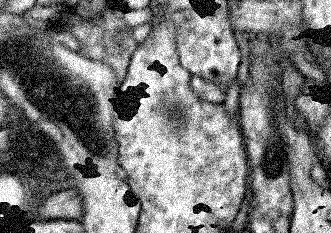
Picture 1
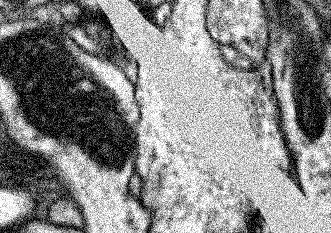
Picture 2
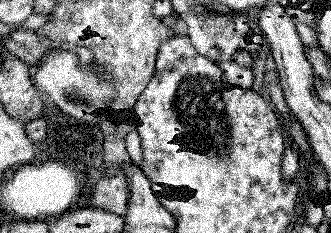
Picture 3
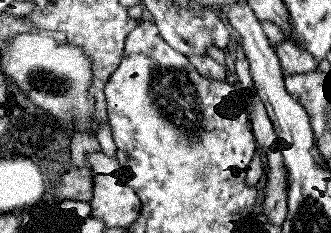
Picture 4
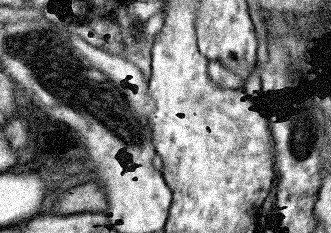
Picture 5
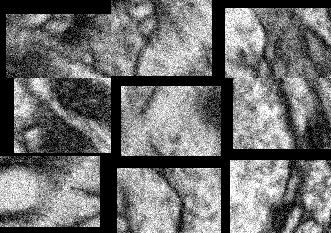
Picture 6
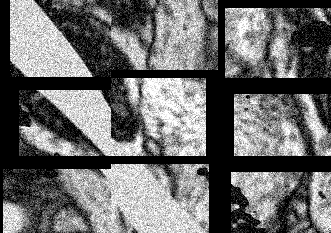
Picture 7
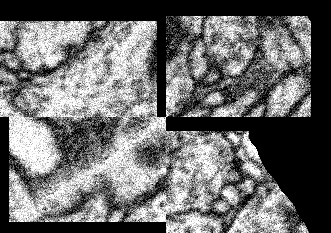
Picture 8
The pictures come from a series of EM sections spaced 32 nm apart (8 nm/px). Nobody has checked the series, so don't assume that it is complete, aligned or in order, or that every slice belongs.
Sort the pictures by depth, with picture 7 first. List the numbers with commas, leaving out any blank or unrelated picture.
7, 2, 5, 1, 6, 8, 4, 3

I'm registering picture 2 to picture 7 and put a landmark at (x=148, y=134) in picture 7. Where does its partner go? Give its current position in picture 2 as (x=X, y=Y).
(x=138, y=166)

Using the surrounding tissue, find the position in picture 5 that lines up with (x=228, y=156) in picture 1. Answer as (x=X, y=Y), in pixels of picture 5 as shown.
(x=256, y=138)

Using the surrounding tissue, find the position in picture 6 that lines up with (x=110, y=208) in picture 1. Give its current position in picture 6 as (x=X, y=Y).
(x=151, y=204)

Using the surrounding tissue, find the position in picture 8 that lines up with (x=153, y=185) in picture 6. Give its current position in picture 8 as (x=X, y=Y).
(x=77, y=29)

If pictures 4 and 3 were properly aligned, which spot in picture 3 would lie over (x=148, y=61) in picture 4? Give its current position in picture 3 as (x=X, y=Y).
(x=177, y=73)

